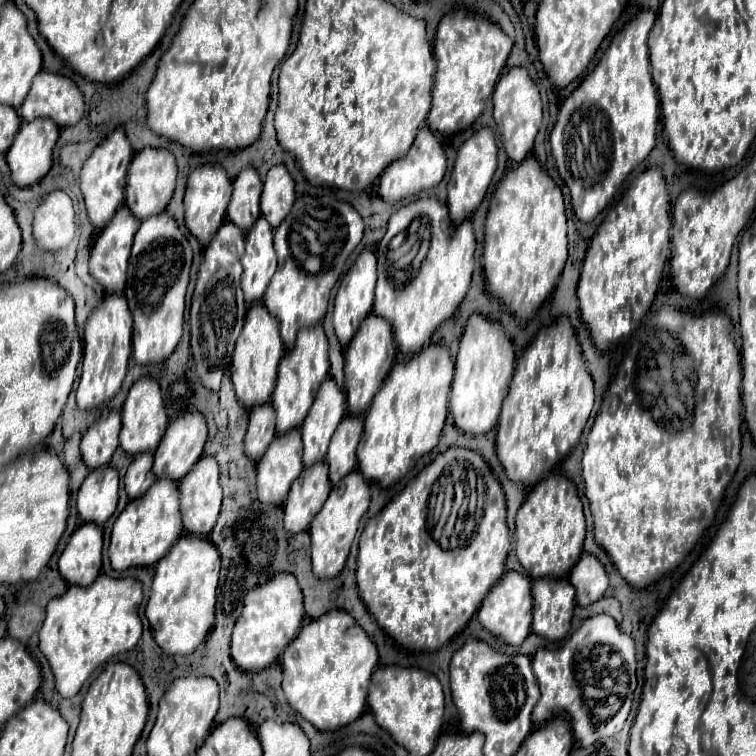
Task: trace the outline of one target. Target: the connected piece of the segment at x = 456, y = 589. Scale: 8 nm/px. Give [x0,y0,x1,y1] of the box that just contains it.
[356,447,510,651]

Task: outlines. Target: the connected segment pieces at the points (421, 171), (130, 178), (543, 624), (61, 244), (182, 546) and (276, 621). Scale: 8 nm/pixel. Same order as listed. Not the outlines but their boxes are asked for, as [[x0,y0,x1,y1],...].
[[378,127,446,203],[124,147,178,221],[532,579,576,641],[34,191,76,251],[146,535,220,655],[232,573,304,671]]

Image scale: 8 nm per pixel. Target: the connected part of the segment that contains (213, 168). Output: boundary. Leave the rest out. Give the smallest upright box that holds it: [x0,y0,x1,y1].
[184,165,232,247]

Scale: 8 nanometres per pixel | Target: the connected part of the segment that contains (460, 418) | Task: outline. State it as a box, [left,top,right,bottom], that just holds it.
[450,315,514,435]

